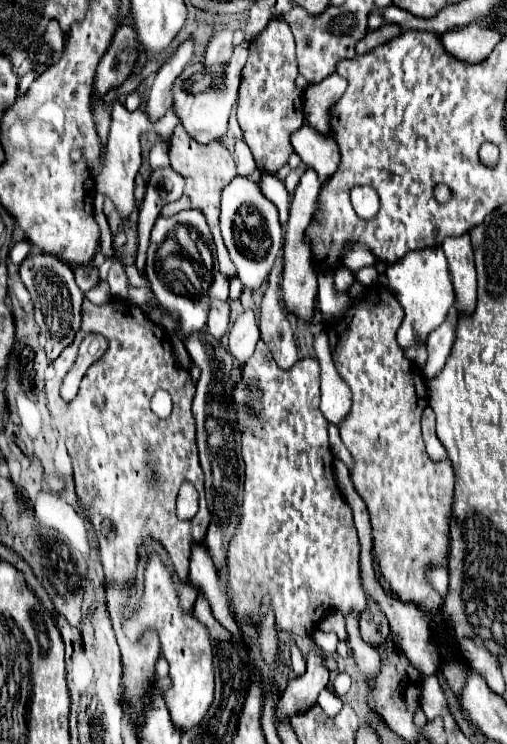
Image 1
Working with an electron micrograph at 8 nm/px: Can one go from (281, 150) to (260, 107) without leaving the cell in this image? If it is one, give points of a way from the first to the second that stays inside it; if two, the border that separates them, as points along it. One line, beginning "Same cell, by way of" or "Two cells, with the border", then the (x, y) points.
Same cell, by way of (275, 122)

